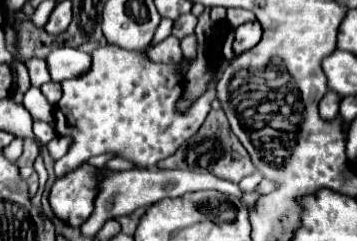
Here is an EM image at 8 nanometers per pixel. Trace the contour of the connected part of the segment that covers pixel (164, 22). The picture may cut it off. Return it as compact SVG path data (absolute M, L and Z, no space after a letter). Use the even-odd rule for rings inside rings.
M163 17L163 19L161 19L161 23L159 23L159 29L155 31L155 37L153 37L151 45L155 45L155 43L163 41L165 37L169 37L169 35L171 35L171 27L173 27L173 21L171 21L171 19L167 19L167 17Z

